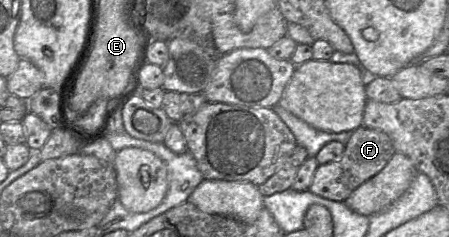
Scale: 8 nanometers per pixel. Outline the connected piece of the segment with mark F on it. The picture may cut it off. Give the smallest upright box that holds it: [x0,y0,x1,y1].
[309,125,395,202]

